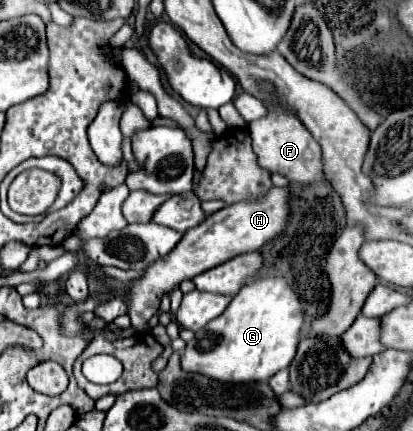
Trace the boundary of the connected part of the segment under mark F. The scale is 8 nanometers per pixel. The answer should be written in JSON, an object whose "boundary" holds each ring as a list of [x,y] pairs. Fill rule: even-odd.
{"boundary":[[[268,108],[268,116],[264,120],[256,120],[250,124],[252,148],[258,156],[258,166],[286,176],[290,182],[298,184],[318,184],[326,182],[322,150],[306,132],[306,128],[296,120],[296,116],[288,116],[288,112],[280,112],[280,108]]]}

